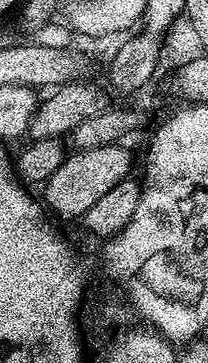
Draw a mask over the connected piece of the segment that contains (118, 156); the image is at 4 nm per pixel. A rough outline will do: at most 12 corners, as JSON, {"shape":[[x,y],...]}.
{"shape":[[125,144],[70,153],[43,183],[52,217],[79,220],[133,173]]}

